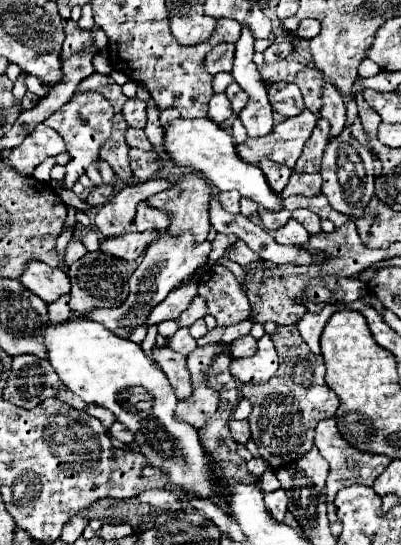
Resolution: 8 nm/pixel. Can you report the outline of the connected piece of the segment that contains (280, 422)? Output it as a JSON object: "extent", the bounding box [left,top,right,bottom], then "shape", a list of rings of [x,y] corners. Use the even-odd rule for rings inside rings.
{"extent":[243,326,339,470],"shape":[[[277,326],[271,334],[275,350],[279,354],[279,370],[263,384],[243,384],[243,396],[253,404],[253,412],[247,418],[251,426],[251,438],[259,448],[261,458],[269,468],[279,470],[299,460],[313,448],[315,424],[319,420],[333,418],[339,406],[339,398],[325,384],[325,364],[321,356],[315,356],[305,340],[299,336],[297,326]],[[273,456],[295,456],[295,458],[273,458]]]}

